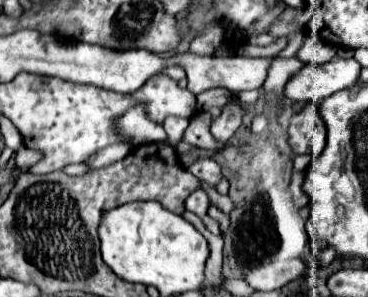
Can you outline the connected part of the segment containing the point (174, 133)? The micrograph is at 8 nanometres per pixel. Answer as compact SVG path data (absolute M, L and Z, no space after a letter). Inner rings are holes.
M167 117L167 121L163 123L163 129L165 129L165 133L167 133L165 143L167 143L169 147L177 149L177 145L179 145L181 139L183 139L185 127L187 127L187 119L183 119L183 117Z

